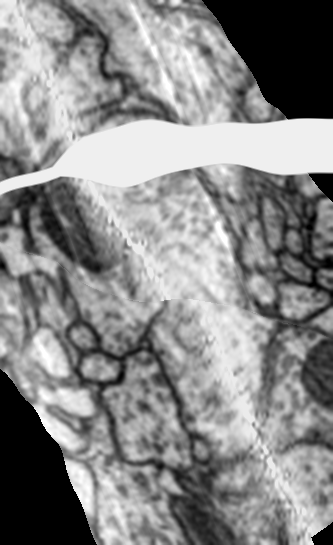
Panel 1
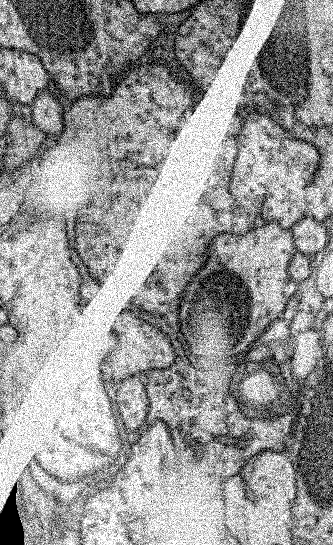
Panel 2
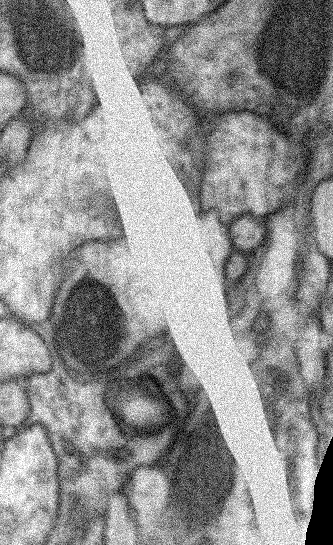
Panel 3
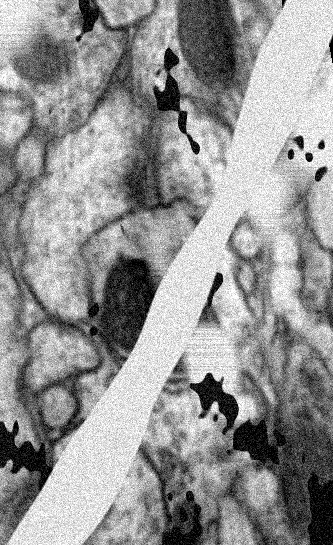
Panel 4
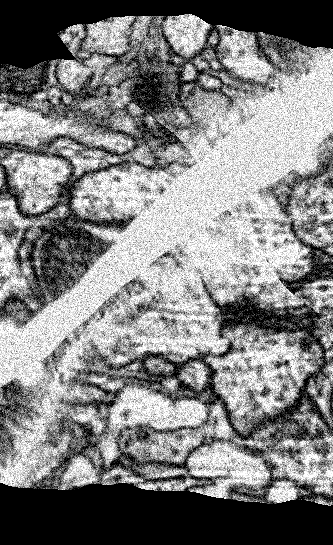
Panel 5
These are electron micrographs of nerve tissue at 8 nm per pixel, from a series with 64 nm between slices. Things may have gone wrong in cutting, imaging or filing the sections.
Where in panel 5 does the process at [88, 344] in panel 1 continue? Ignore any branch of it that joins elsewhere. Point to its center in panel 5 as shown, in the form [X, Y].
[155, 365]

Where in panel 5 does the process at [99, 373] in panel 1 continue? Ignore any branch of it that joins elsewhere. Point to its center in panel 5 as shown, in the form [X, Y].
[196, 375]

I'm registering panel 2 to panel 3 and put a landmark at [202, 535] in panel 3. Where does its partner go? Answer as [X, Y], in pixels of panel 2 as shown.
[329, 522]

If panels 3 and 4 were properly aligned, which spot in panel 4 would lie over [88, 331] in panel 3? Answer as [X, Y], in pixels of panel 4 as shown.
[138, 314]

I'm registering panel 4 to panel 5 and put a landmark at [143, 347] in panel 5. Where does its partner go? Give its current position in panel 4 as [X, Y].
[235, 297]

